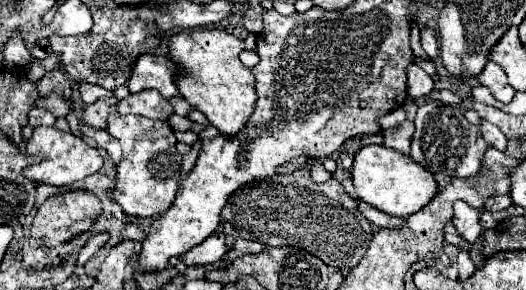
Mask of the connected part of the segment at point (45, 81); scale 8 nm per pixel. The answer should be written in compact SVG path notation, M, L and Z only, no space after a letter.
M51 70L47 72L41 82L37 84L39 88L39 94L41 96L47 96L49 92L63 92L63 96L71 96L71 80L67 78L67 74L59 72L59 70Z

